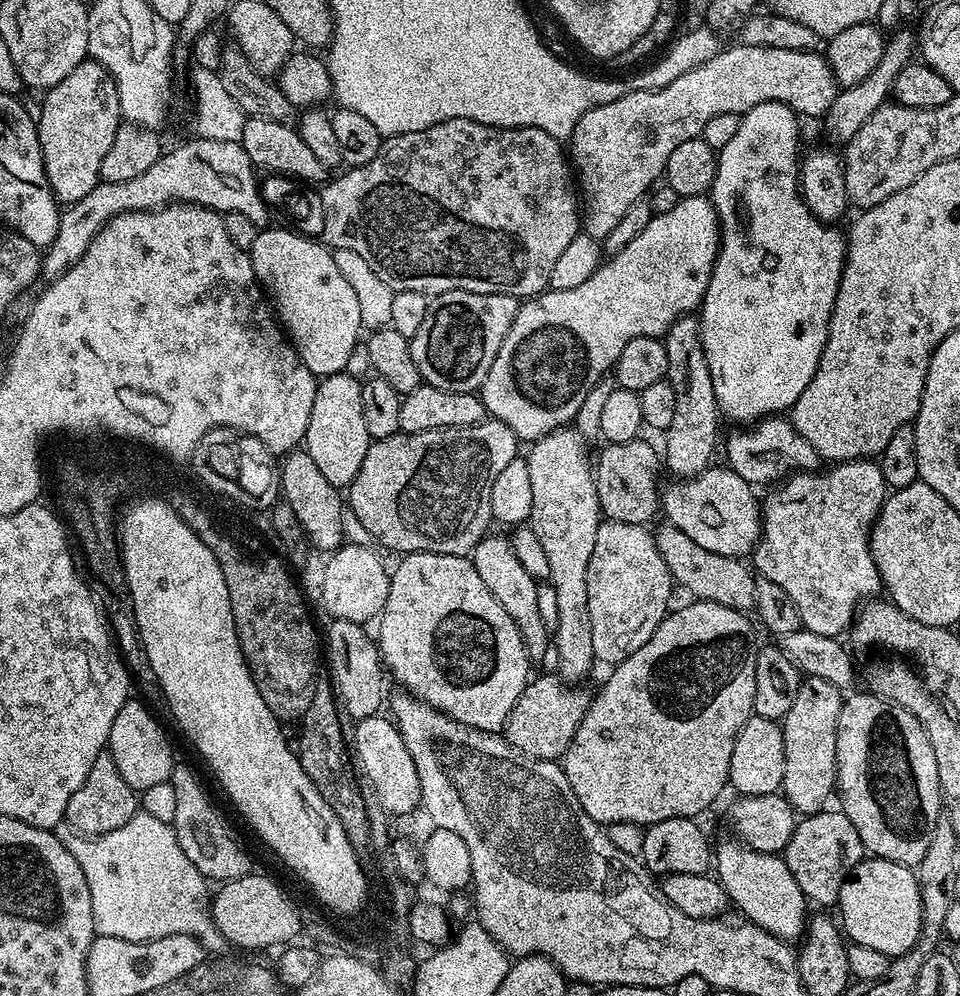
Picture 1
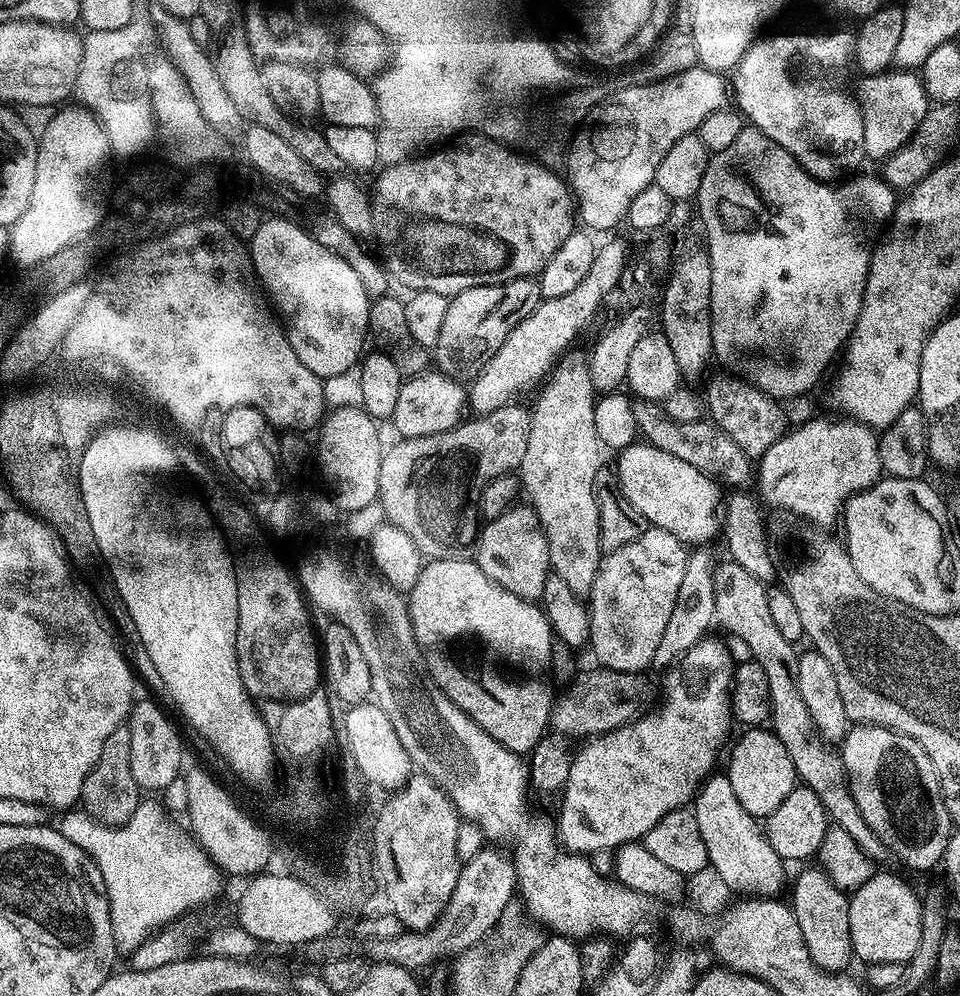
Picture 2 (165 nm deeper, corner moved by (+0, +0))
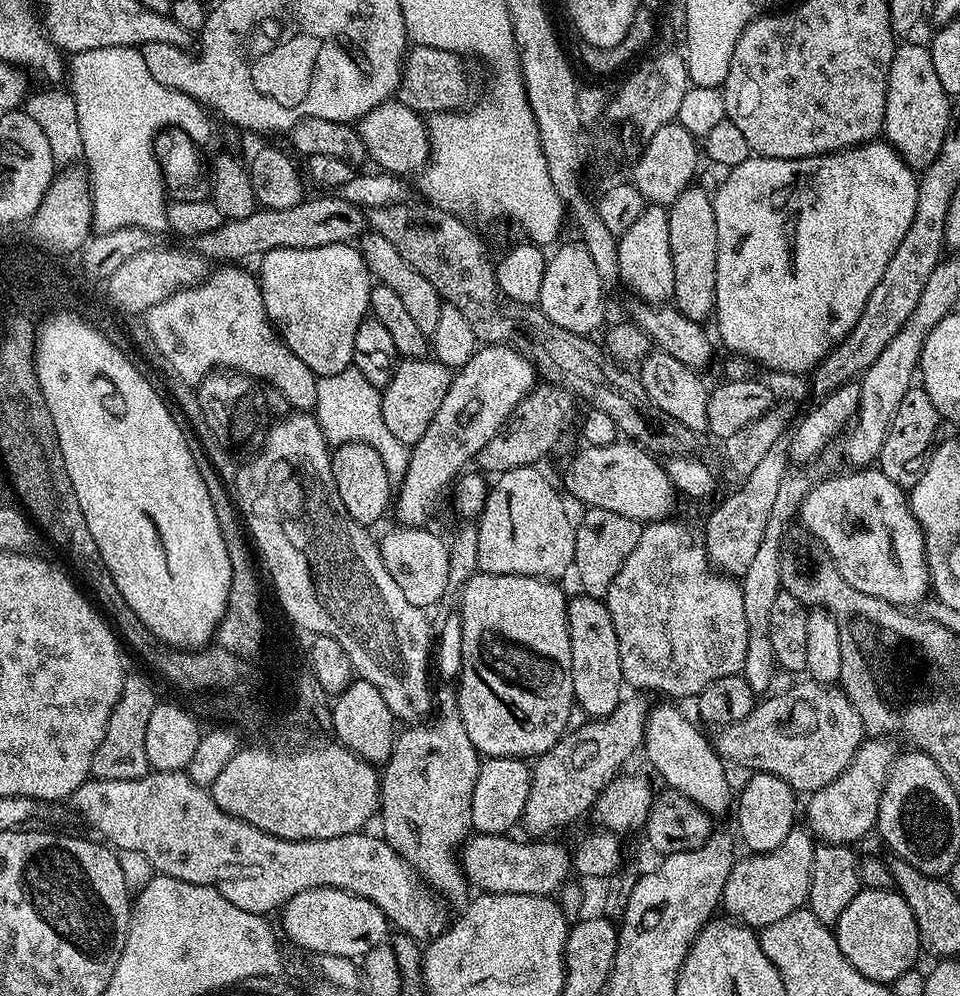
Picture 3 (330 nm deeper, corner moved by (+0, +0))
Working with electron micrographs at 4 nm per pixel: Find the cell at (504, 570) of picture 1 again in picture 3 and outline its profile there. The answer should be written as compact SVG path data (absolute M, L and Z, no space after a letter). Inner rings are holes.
M529 466L527 468L515 468L509 472L499 473L491 481L488 489L488 497L486 498L486 506L482 510L480 519L476 524L478 530L478 569L482 572L489 572L490 574L514 574L515 576L533 576L539 580L551 580L553 582L563 581L563 576L569 575L570 569L574 565L574 542L576 541L576 524L574 520L568 517L568 512L564 509L565 497L547 480L546 477L540 473L541 469L536 466Z

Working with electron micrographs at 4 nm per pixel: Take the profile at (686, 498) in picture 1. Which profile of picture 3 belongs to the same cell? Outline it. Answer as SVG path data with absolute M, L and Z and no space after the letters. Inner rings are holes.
M617 442L597 448L581 447L581 452L564 472L563 491L581 500L588 508L610 510L622 518L639 520L641 525L667 520L678 501L676 487L670 482L667 469L653 453L635 442Z

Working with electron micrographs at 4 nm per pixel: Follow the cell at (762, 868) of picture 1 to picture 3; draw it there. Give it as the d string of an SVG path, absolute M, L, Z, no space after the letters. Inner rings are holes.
M660 704L649 711L645 722L642 752L660 771L667 787L682 793L713 818L719 818L734 804L734 788L728 785L728 776L724 773L725 761L716 753L713 741L708 740L679 712L668 704Z

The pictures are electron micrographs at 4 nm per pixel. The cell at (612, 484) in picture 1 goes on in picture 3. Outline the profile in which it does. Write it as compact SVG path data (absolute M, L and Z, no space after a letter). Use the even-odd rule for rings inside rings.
M588 508L585 516L576 524L576 541L574 542L574 576L580 583L579 591L585 596L607 597L610 582L614 574L622 570L622 562L630 558L630 550L638 546L640 529L639 520L622 518L610 510Z

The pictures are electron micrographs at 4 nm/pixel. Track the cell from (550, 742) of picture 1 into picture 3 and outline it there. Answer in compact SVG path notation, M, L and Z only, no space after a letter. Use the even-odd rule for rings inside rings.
M804 678L801 684L796 684L777 696L771 696L764 698L769 700L764 700L761 704L760 701L753 703L750 714L746 714L746 718L742 718L737 724L728 724L715 733L716 753L729 765L737 764L738 767L748 768L752 772L765 772L782 778L782 782L790 785L797 794L811 794L822 790L822 786L834 782L838 774L848 769L866 739L858 710L854 710L843 688L819 684L811 678Z

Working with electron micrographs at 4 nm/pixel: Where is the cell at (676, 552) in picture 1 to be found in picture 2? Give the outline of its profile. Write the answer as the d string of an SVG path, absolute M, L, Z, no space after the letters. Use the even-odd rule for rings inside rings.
M733 567L731 571L729 576L722 577L721 575L718 580L715 623L719 626L721 624L729 632L729 637L750 646L752 659L756 660L758 666L762 666L762 671L766 673L766 682L770 685L770 702L772 703L770 728L776 733L782 746L786 746L786 754L790 754L790 762L794 762L794 770L799 783L805 788L814 790L814 794L818 794L818 802L822 802L822 806L828 812L829 821L835 827L846 830L846 834L850 834L850 838L854 838L854 842L858 842L862 854L866 854L873 862L889 859L890 853L882 842L882 838L878 838L878 834L874 834L874 830L870 830L870 826L866 826L866 818L862 818L862 810L858 810L858 802L854 802L852 791L848 785L848 771L844 765L843 755L837 749L835 752L832 749L835 747L816 731L814 718L810 718L810 710L806 710L806 702L802 702L802 694L798 690L798 678L796 677L798 674L798 662L796 661L798 648L793 641L782 638L780 631L774 627L774 621L766 602L768 588L765 581L754 578L754 574L741 568Z

